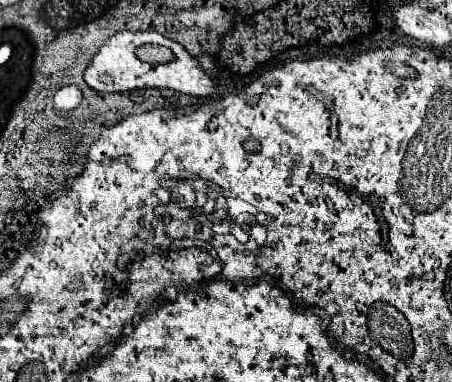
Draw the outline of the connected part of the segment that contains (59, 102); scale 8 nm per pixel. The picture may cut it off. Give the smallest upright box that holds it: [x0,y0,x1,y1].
[54,86,82,110]

